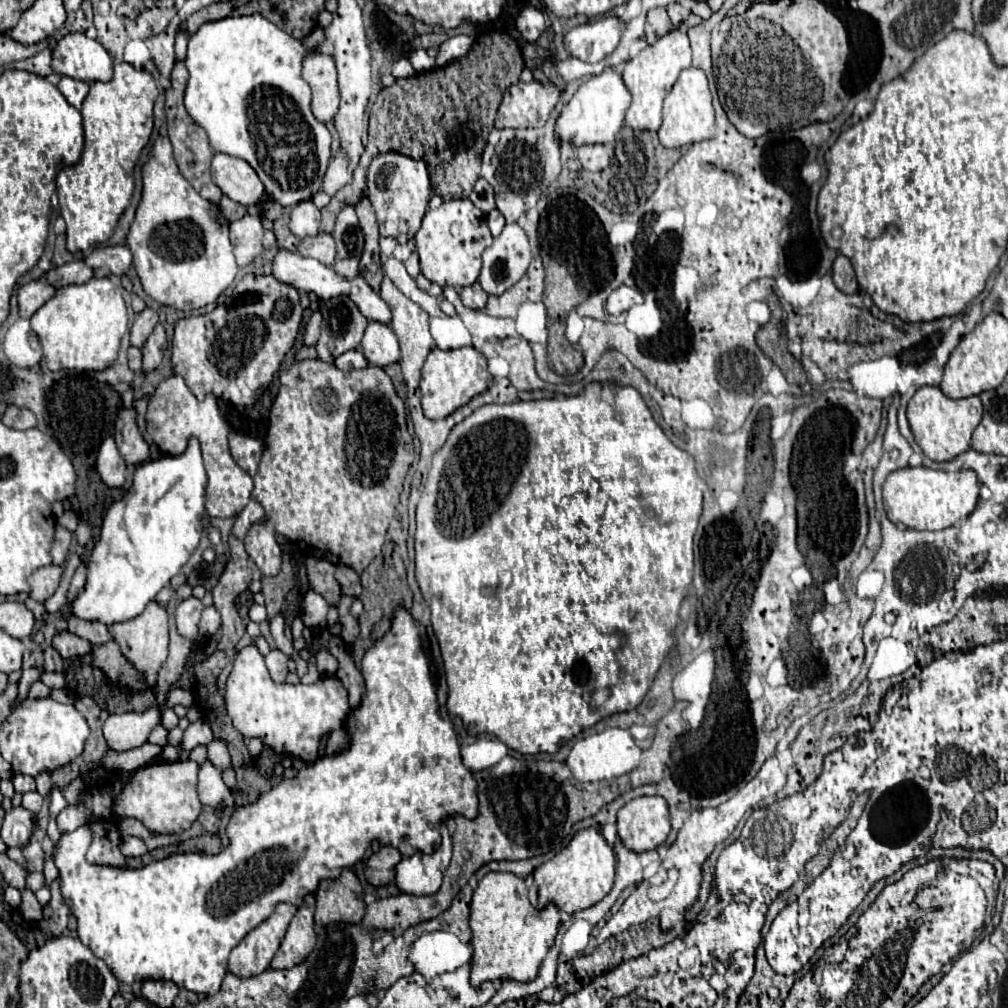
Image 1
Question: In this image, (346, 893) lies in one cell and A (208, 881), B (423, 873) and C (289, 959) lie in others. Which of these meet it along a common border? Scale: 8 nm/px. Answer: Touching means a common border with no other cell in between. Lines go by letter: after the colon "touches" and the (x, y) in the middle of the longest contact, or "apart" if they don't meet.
A: touches (330, 879)
B: apart
C: touches (314, 910)

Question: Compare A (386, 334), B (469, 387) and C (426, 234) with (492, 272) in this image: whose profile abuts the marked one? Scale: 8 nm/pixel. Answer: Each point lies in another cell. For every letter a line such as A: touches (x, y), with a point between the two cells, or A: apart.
A: apart
B: apart
C: touches (481, 258)

